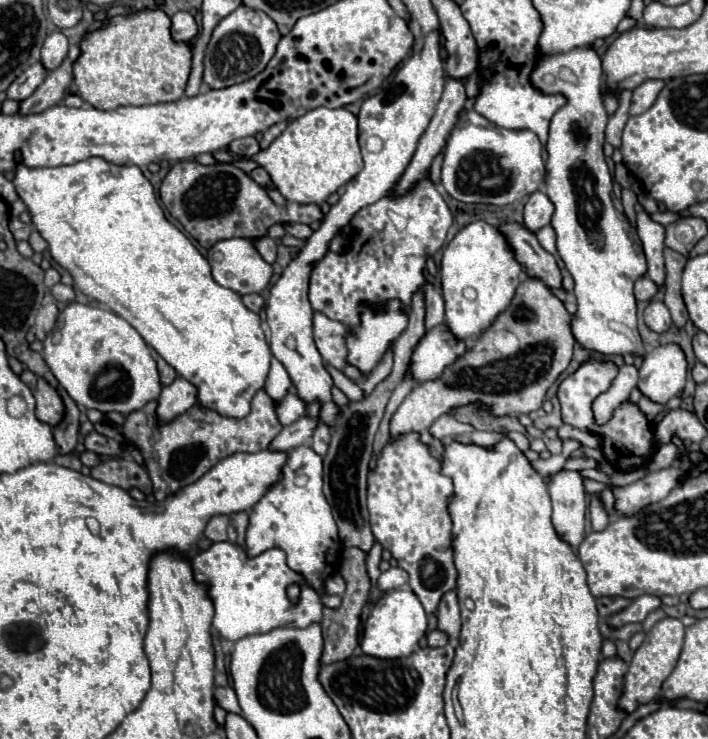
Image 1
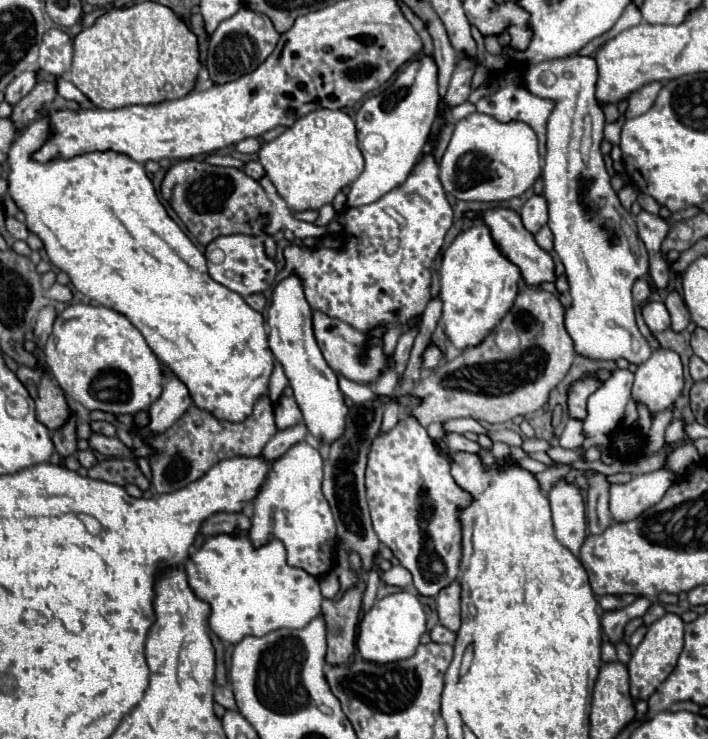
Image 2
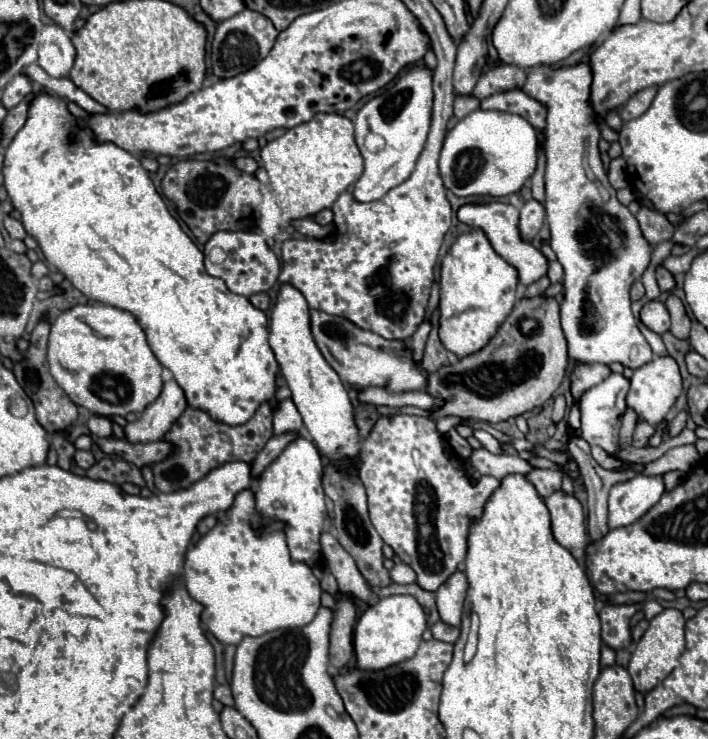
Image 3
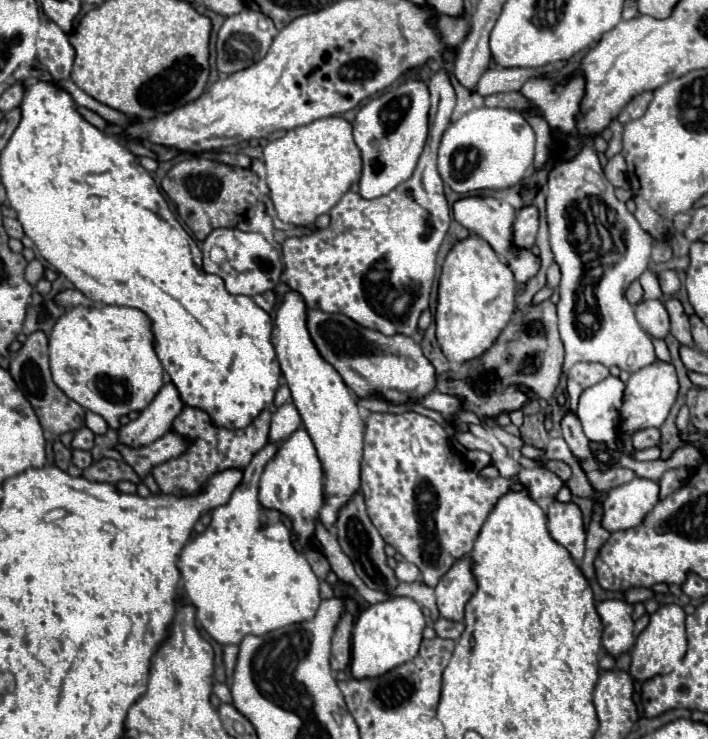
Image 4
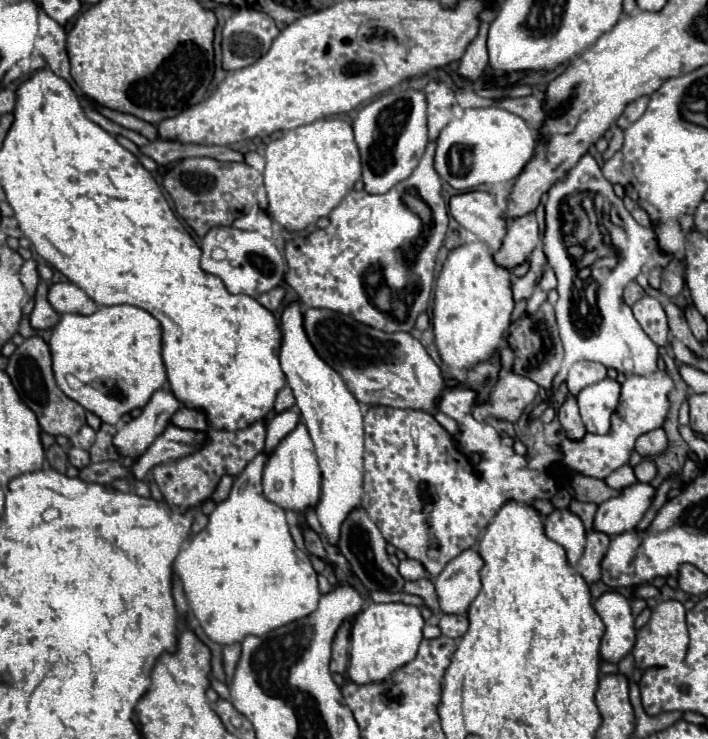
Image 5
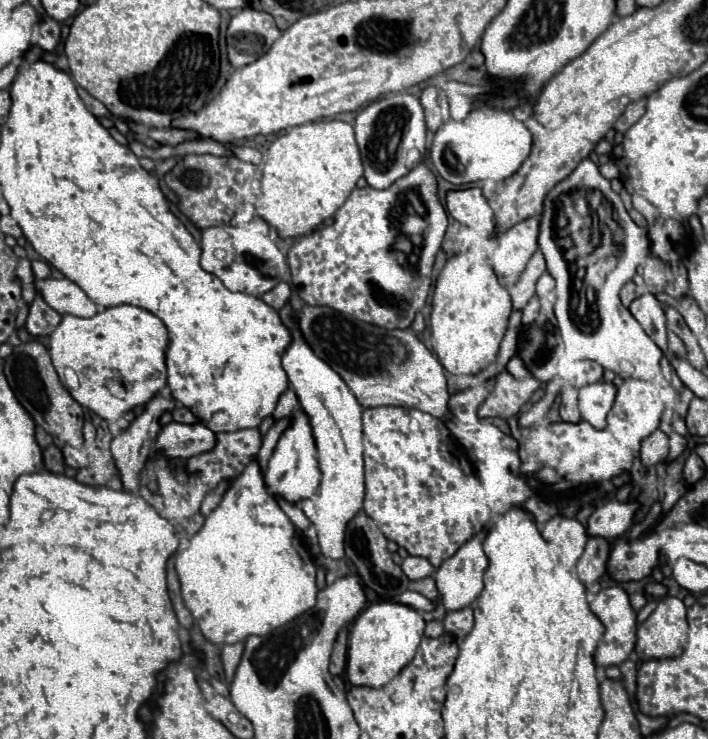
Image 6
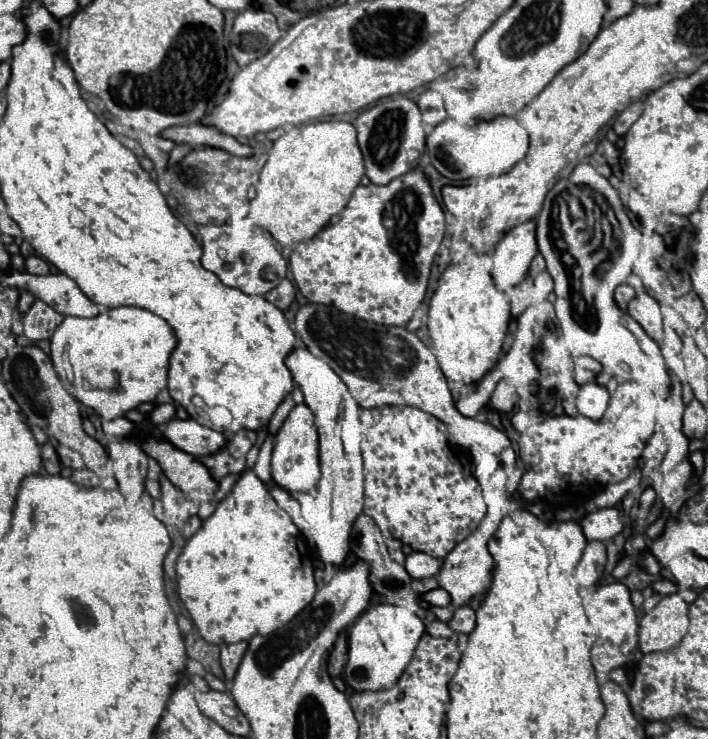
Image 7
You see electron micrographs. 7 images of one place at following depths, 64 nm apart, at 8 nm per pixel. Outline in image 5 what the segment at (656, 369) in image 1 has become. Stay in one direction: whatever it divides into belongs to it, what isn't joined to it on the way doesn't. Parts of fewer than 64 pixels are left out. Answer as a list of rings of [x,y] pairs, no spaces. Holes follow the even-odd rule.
[[[656,370],[650,376],[628,376],[626,382],[622,384],[620,404],[612,416],[610,434],[606,434],[606,436],[586,434],[584,440],[580,440],[580,442],[564,440],[560,446],[564,452],[564,460],[562,460],[564,468],[592,476],[592,478],[606,478],[616,468],[628,464],[628,458],[630,458],[630,452],[634,450],[636,438],[644,432],[660,428],[664,424],[668,408],[670,408],[670,392],[672,390],[674,390],[674,380],[662,370]]]

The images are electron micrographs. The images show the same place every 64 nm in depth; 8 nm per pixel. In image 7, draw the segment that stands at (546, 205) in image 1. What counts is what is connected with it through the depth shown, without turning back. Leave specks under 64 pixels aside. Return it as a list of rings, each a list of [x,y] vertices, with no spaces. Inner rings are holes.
[[[528,220],[506,232],[492,254],[492,278],[498,288],[510,288],[524,280],[530,260],[538,254],[536,222]]]

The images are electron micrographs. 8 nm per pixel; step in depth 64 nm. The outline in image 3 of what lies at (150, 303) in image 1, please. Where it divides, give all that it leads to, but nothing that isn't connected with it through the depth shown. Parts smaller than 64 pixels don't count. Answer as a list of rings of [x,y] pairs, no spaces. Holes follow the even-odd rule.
[[[38,94],[30,104],[28,122],[6,148],[4,188],[14,208],[20,210],[26,232],[38,240],[46,260],[86,298],[134,314],[154,356],[174,374],[190,406],[208,412],[218,422],[244,424],[276,392],[278,362],[268,346],[266,314],[206,272],[204,254],[172,218],[140,160],[110,142],[96,144],[88,130],[78,132],[76,142],[70,144],[68,134],[74,122],[62,98]]]

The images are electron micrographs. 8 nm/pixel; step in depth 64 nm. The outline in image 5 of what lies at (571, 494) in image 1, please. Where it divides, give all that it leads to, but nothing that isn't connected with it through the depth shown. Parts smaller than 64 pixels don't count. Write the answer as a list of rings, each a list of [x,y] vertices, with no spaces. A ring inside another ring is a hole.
[[[556,508],[552,514],[546,516],[544,530],[550,540],[564,546],[568,562],[576,566],[586,546],[586,530],[580,516],[576,516],[568,508],[566,510]]]

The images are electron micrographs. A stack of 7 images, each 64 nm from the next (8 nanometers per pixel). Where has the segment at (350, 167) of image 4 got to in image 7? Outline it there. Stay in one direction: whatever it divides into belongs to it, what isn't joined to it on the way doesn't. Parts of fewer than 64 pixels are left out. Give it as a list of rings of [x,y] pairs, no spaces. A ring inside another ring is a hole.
[[[310,122],[288,130],[280,136],[272,148],[268,150],[268,160],[260,172],[260,182],[256,186],[256,198],[250,204],[248,218],[266,228],[284,248],[286,252],[294,248],[296,242],[312,238],[318,230],[322,230],[332,216],[340,214],[348,204],[354,188],[360,184],[364,176],[364,160],[356,142],[356,128],[348,122]]]

